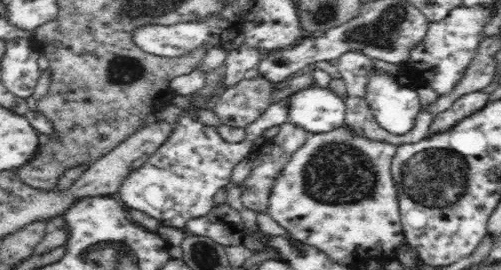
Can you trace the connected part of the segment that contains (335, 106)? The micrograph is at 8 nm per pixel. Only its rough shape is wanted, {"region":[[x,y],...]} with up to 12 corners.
{"region":[[328,87],[289,98],[287,122],[305,134],[344,126],[346,105]]}

